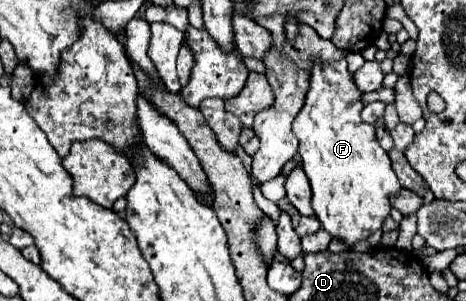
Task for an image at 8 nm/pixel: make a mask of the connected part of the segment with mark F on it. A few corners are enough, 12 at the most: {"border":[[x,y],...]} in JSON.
{"border":[[347,61],[293,121],[321,227],[347,249],[403,189]]}

